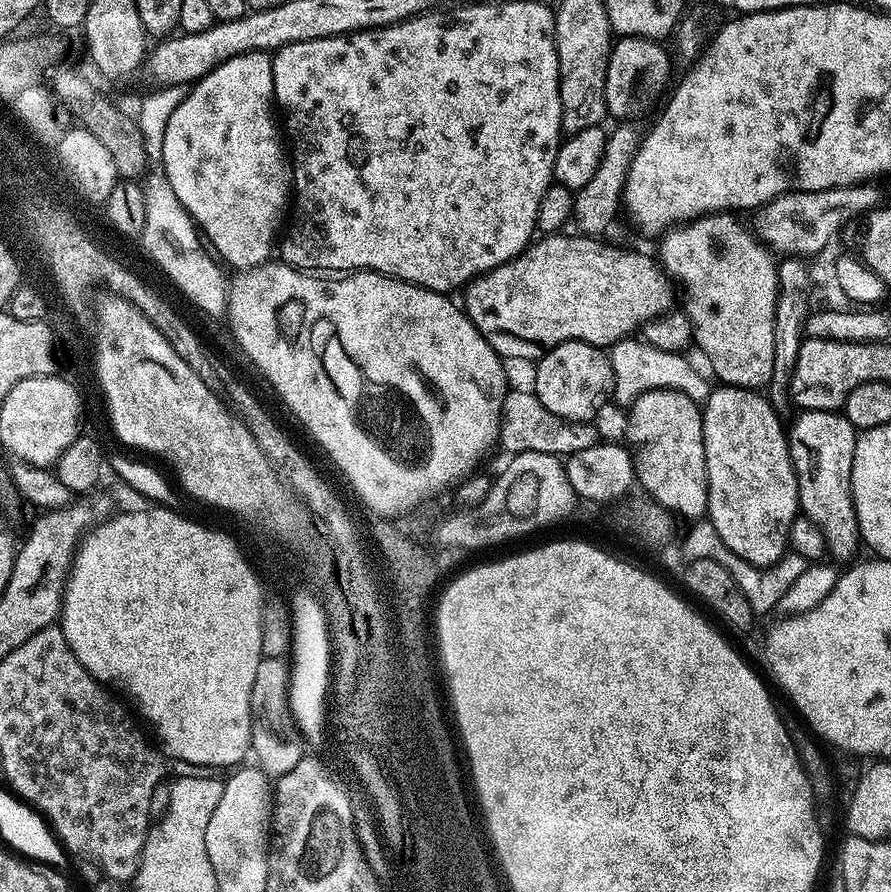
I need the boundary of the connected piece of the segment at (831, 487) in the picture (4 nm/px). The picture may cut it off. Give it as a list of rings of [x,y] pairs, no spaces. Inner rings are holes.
[[[804,410],[787,429],[788,453],[800,487],[800,512],[822,530],[826,538],[827,555],[833,561],[851,561],[856,547],[861,547],[860,527],[852,497],[852,467],[857,429],[839,411],[813,412]]]

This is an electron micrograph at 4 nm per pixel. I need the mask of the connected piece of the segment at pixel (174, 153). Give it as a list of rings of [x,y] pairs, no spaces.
[[[257,50],[230,58],[196,81],[191,85],[182,106],[178,106],[178,110],[170,114],[170,122],[166,122],[166,138],[162,142],[162,171],[174,194],[178,194],[178,202],[182,202],[184,209],[195,220],[197,229],[206,237],[215,255],[225,265],[233,264],[236,270],[269,263],[271,256],[268,255],[271,252],[273,255],[278,240],[276,231],[280,223],[282,228],[290,208],[292,165],[285,145],[284,148],[280,145],[282,132],[277,117],[276,120],[272,117],[272,108],[272,56]]]

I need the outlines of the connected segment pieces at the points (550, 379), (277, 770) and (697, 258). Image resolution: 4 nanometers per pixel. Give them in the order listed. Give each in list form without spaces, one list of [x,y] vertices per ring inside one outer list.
[[[581,340],[562,342],[549,348],[535,361],[536,385],[534,391],[542,406],[550,414],[558,414],[567,420],[595,421],[596,415],[612,400],[614,370],[611,355],[603,348],[596,348]]]
[[[262,658],[258,662],[258,671],[254,674],[254,686],[250,690],[252,710],[252,746],[255,763],[270,778],[279,778],[290,772],[305,757],[304,741],[291,716],[288,700],[289,665],[278,658]]]
[[[709,214],[673,227],[659,241],[658,260],[664,271],[680,279],[688,291],[686,311],[692,323],[692,339],[720,379],[717,381],[733,388],[764,390],[774,374],[778,264],[773,253],[732,216]]]

